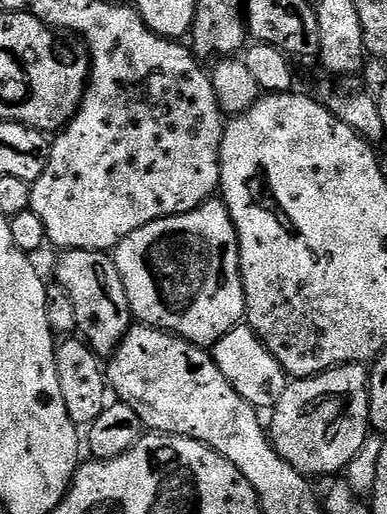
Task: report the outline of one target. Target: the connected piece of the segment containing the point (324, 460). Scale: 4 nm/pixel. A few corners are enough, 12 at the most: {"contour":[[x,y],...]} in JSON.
{"contour":[[366,364],[287,383],[268,435],[334,476],[371,435]]}

